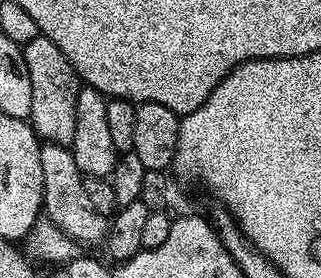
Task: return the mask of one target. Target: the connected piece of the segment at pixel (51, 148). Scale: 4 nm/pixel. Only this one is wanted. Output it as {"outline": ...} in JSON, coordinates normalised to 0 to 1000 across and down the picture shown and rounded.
{"outline":[[[134,511],[121,543],[134,629],[134,763],[146,791],[234,874],[271,881],[312,878],[333,856],[340,784],[293,759],[268,719],[262,629],[243,615],[221,532],[162,511]]]}

